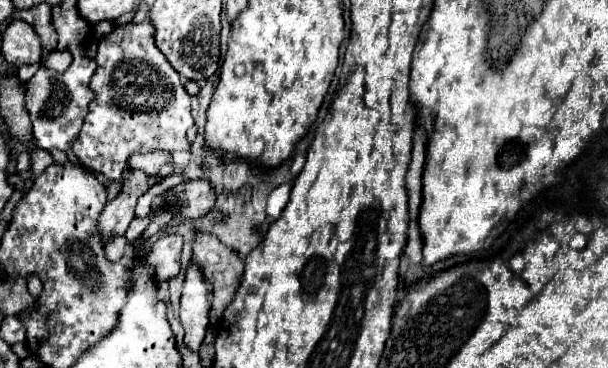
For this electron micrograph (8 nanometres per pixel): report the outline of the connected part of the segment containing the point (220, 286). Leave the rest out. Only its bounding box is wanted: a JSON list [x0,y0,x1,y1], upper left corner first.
[194,233,244,321]

